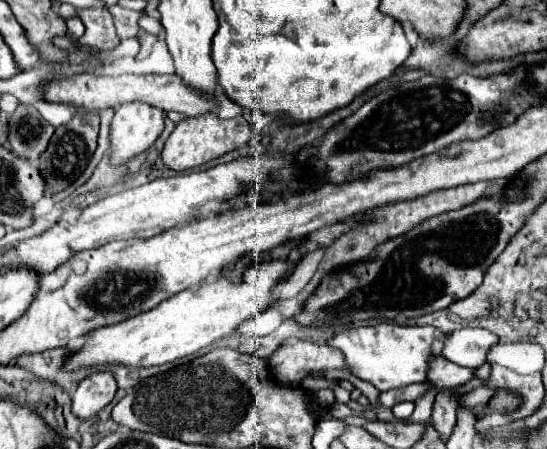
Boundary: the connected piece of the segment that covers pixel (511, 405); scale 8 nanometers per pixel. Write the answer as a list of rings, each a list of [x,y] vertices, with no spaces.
[[[499,391],[491,401],[489,401],[489,405],[479,413],[479,419],[483,419],[485,415],[491,415],[491,413],[507,413],[507,411],[513,411],[513,409],[517,409],[517,405],[519,405],[519,397],[517,395],[507,395],[505,391]]]

